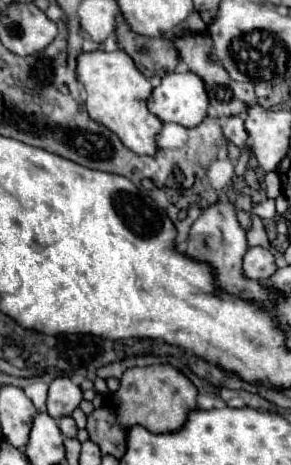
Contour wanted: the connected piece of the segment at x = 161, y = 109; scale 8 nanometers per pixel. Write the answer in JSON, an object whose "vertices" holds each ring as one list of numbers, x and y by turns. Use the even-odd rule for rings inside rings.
{"vertices":[[165,74,161,84,153,90,147,100,149,112,163,122,175,122,187,128,199,126,207,116,209,98,203,80,193,74]]}

